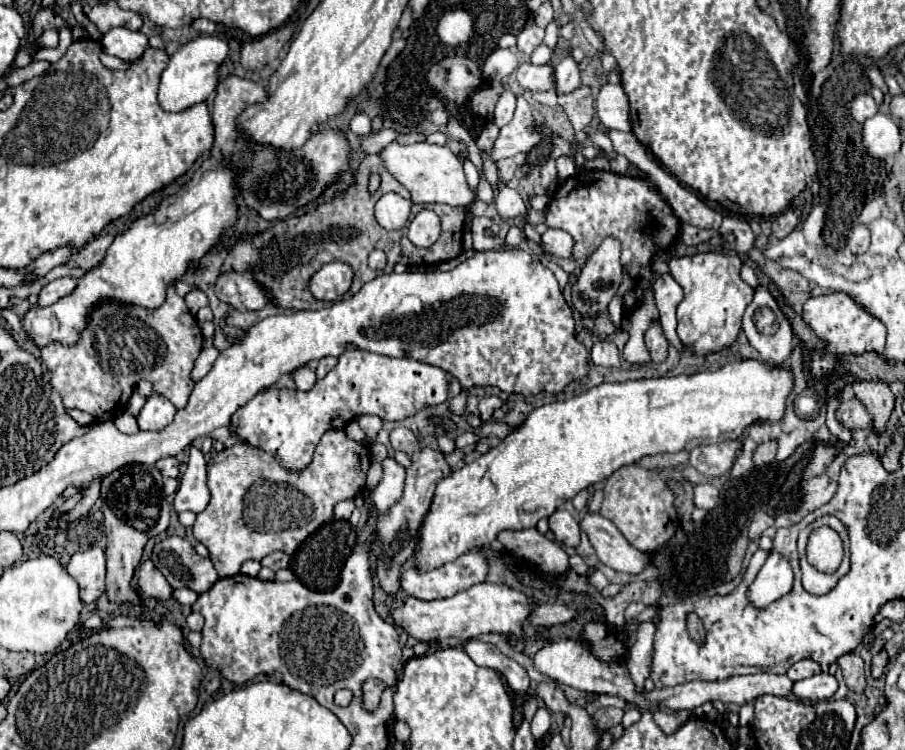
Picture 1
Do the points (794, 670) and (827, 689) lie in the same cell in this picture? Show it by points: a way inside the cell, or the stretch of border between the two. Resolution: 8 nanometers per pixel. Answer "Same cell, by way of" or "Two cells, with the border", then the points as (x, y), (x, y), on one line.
Two cells, with the border (794, 682), (803, 679), (808, 679), (809, 677), (813, 677), (813, 675), (818, 675), (822, 672)

